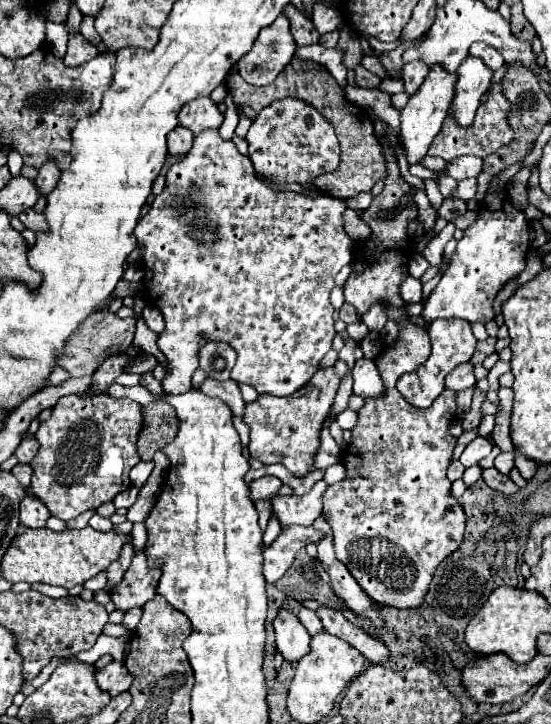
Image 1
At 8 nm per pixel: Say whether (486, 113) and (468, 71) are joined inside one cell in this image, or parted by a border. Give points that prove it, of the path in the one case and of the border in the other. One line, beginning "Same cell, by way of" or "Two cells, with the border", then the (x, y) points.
Two cells, with the border (448, 115), (455, 120), (457, 126), (461, 128), (471, 127), (480, 104)

